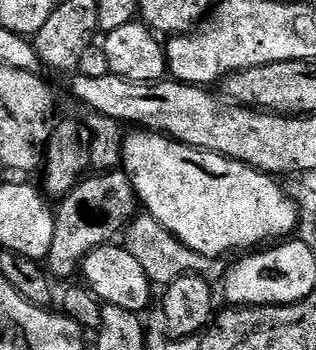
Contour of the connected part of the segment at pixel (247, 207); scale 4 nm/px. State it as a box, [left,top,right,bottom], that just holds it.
[122,129,298,257]

